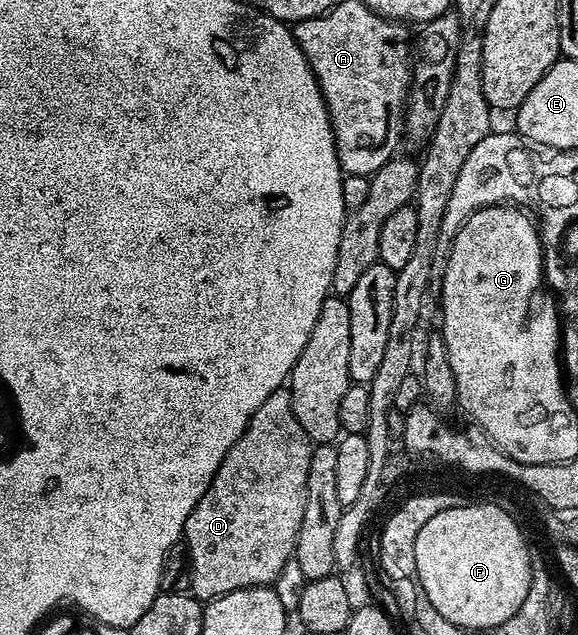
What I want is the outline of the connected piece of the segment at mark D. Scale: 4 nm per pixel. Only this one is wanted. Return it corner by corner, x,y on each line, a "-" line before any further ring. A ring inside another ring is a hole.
282,390
271,394
271,398
267,398
267,402
263,402
263,406
259,406
259,410
255,410
247,430
241,435
239,442
235,442
235,446
231,446
231,450
227,450
227,458
223,458
219,470
215,470
215,478
211,482
211,486
207,486
207,494
203,494
203,498
199,498
195,510
191,510
185,523
183,545
185,544
186,550
189,551
189,584
193,587
190,588
192,595
196,596
198,600
202,602
218,600
223,594
231,594
235,590
264,588
272,585
273,581
279,578
279,570
283,570
287,561
294,559
297,531
301,525
303,510
307,502
307,470
311,466
311,454
314,447
313,441
307,438
303,426
299,426
299,418
295,418
293,403
288,391

